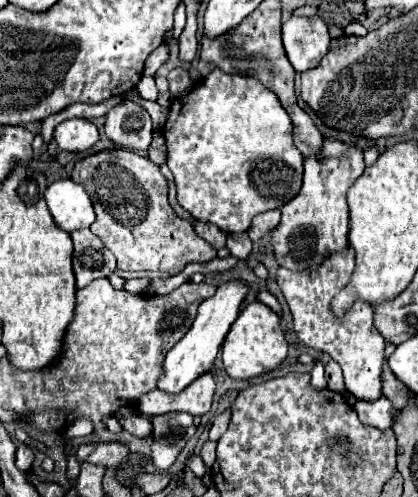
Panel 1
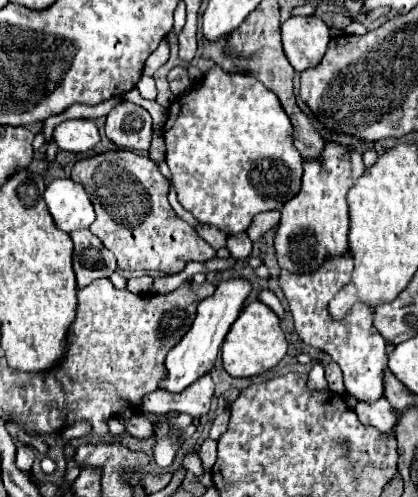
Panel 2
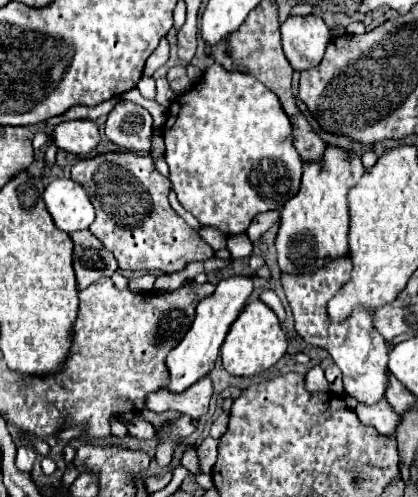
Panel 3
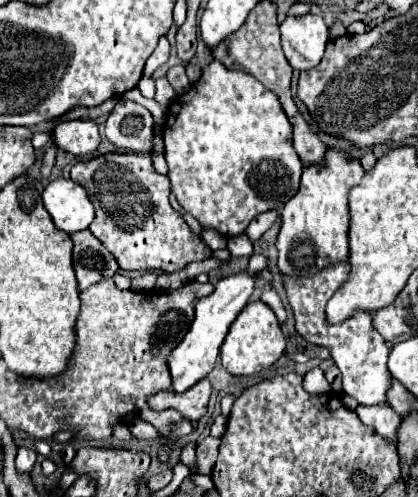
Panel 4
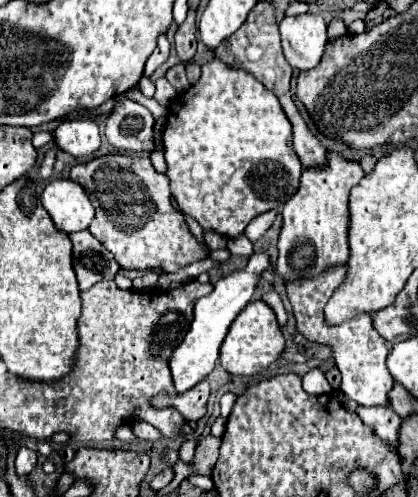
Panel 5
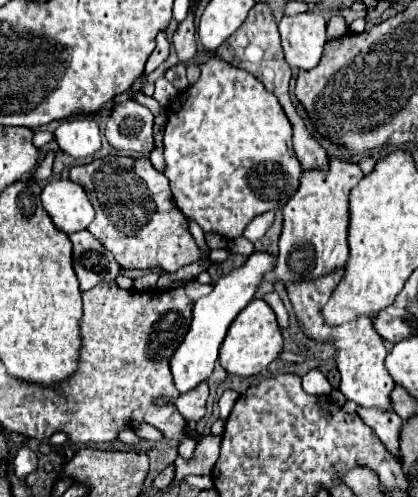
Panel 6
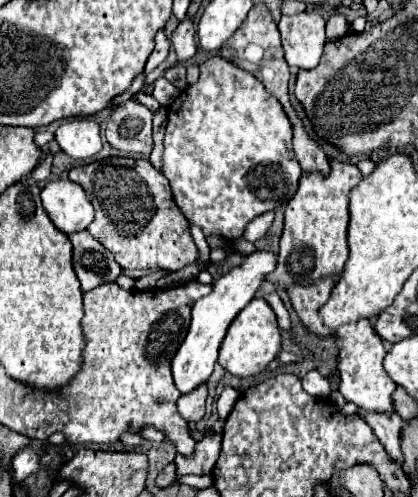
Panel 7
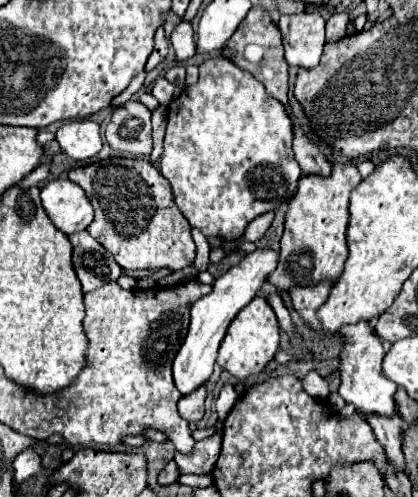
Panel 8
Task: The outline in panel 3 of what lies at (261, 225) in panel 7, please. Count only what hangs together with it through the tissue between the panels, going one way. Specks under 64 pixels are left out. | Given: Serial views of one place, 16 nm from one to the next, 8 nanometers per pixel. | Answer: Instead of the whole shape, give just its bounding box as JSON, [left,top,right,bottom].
[246,212,278,242]

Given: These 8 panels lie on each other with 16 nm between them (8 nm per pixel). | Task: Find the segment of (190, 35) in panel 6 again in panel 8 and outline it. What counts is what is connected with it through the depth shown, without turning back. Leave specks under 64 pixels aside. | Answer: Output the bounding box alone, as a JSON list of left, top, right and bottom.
[170,22,196,62]

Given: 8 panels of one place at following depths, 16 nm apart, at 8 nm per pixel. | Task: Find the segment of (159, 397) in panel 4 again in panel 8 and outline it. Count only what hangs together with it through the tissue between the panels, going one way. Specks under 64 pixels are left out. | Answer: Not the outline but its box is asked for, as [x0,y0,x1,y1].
[178,386,206,424]

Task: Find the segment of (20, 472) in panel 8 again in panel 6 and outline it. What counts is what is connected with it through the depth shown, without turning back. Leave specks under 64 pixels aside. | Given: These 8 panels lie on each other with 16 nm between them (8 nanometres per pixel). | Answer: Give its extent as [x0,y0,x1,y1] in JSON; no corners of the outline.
[14,448,38,480]

